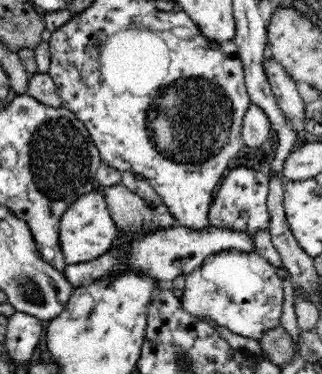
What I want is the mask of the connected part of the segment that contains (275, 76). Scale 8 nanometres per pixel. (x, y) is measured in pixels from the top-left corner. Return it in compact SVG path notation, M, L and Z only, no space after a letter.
M274 58L266 59L264 68L278 107L283 111L283 114L290 121L295 118L304 120L305 102L299 96L295 80L287 74L279 62L274 61Z

